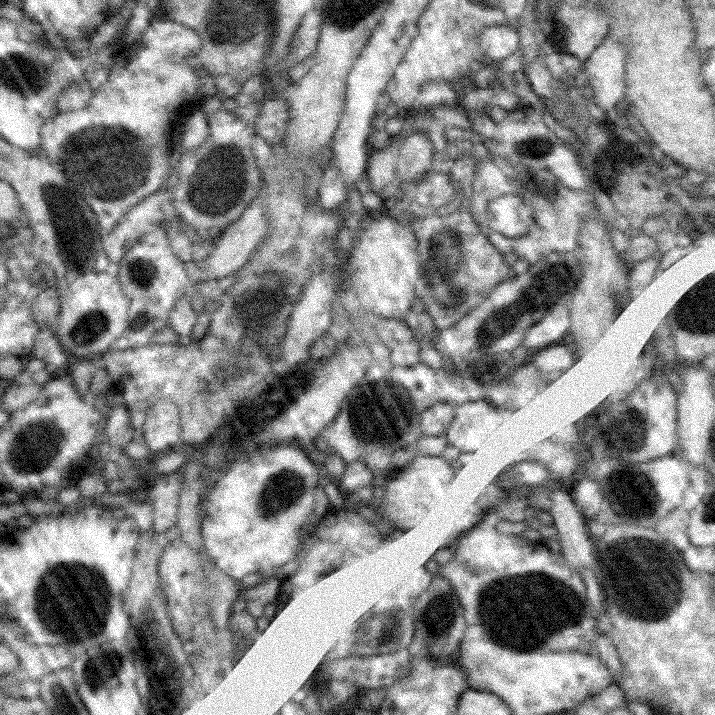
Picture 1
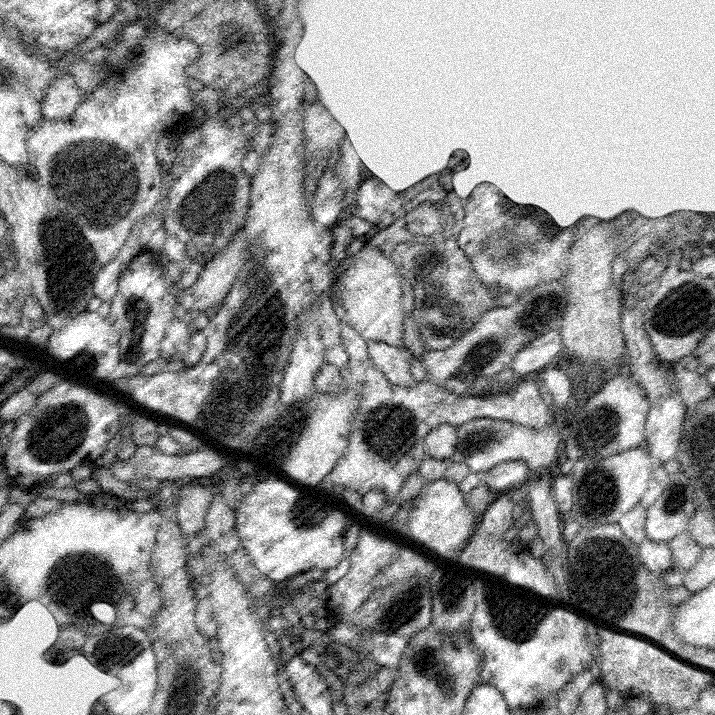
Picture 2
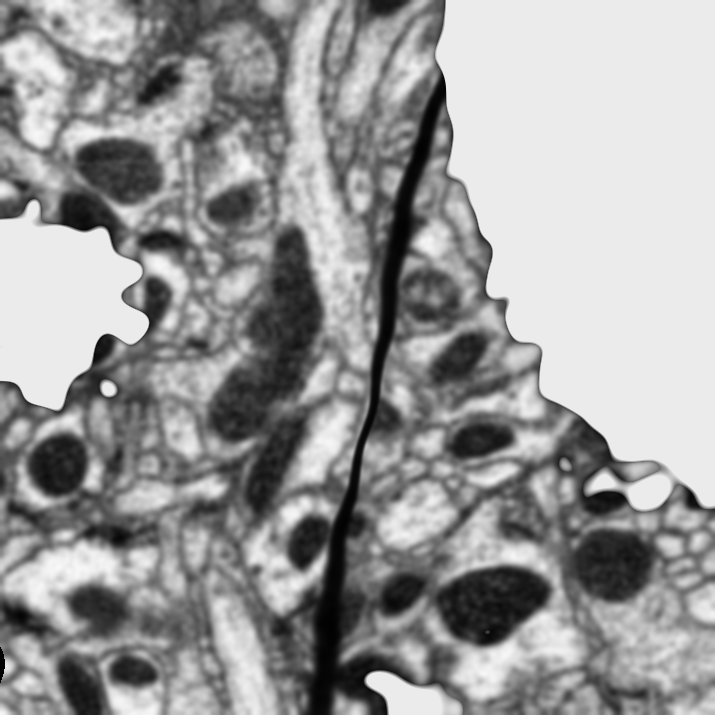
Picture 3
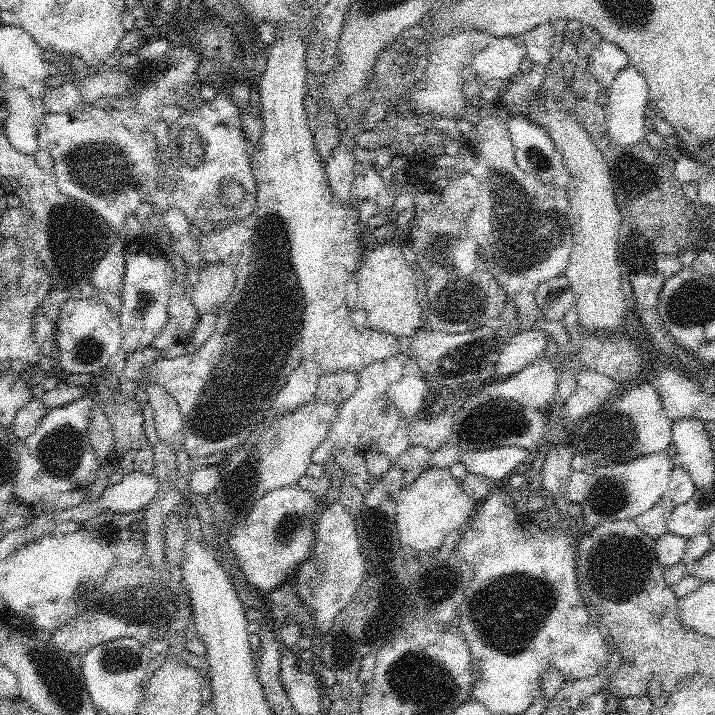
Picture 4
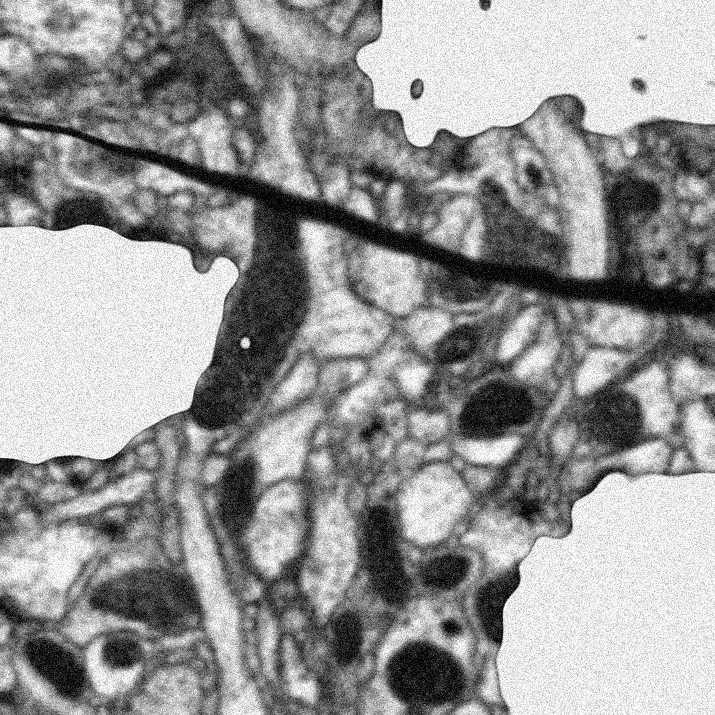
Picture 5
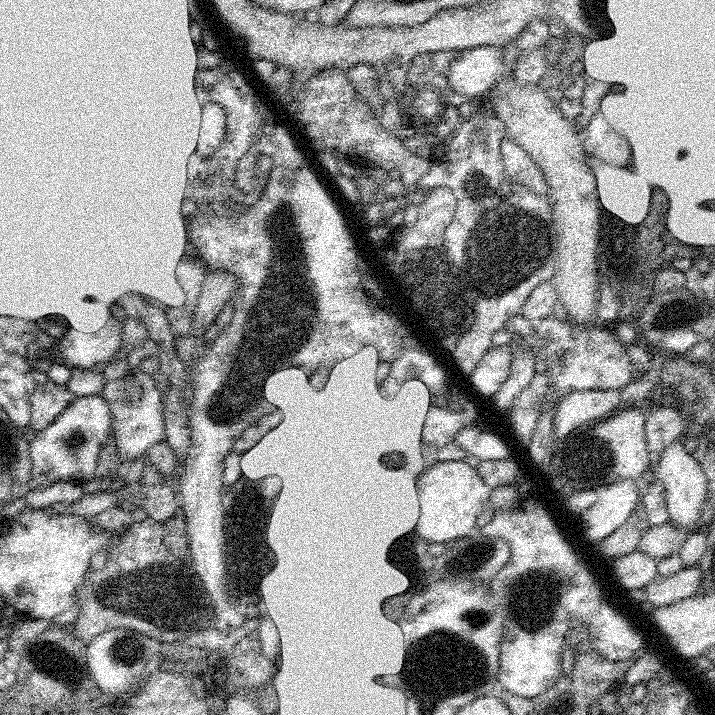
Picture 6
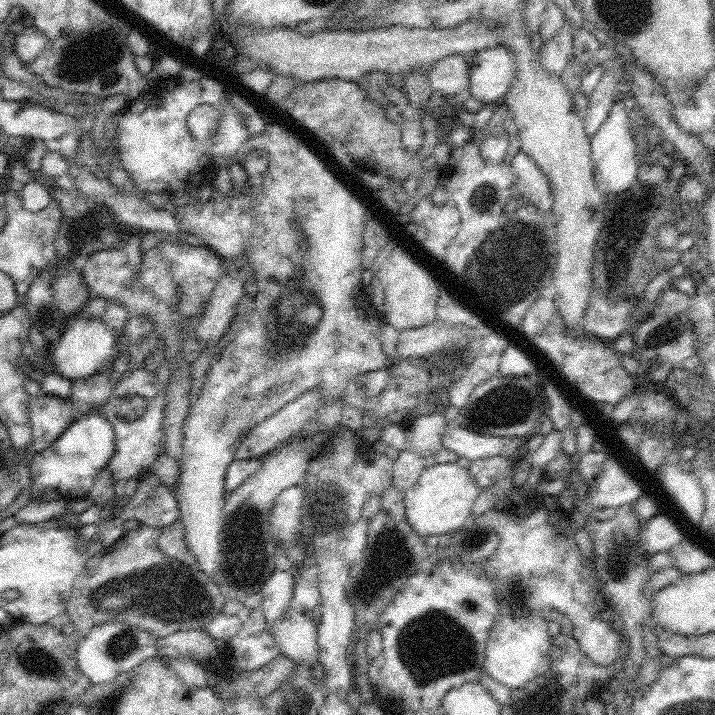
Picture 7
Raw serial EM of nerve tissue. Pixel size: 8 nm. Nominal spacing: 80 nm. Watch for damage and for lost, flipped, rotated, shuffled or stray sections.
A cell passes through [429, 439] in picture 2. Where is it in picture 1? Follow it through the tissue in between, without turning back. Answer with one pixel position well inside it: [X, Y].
[436, 421]

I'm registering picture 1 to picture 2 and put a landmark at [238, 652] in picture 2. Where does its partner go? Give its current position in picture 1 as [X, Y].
[204, 654]

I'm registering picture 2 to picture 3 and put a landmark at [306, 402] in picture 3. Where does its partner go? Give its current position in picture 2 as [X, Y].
[290, 410]

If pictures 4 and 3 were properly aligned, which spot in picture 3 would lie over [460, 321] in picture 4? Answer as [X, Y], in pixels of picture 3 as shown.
[435, 318]

